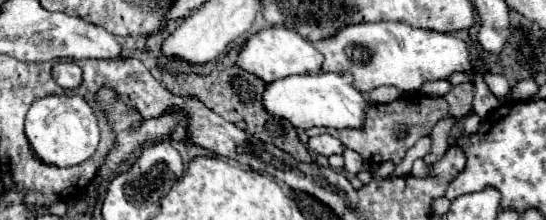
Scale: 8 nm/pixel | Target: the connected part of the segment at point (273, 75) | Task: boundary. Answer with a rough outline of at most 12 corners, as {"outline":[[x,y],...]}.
{"outline":[[296,30],[248,38],[238,66],[264,82],[320,74],[324,56]]}

